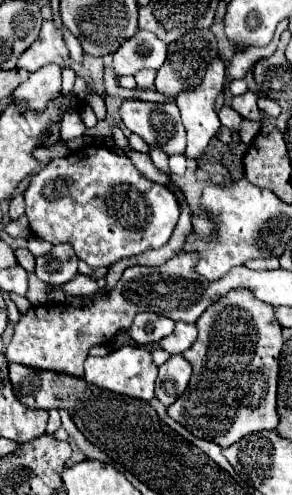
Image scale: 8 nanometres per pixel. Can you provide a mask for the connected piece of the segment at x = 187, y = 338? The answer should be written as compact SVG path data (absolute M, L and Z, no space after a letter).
M176 323L174 333L164 337L160 341L160 347L166 349L170 355L176 355L176 353L184 353L194 341L196 341L196 325Z

